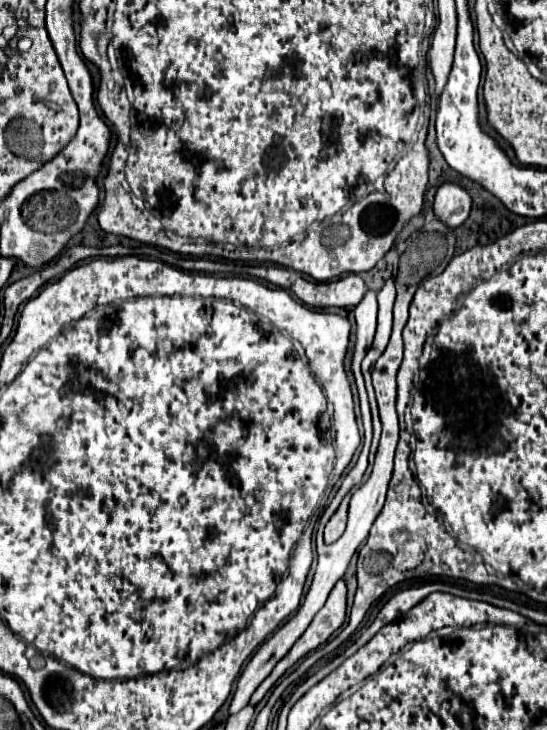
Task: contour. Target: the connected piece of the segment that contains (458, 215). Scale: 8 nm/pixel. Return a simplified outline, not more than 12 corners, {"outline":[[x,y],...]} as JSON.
{"outline":[[446,182],[434,198],[434,212],[450,228],[468,218],[472,198]]}

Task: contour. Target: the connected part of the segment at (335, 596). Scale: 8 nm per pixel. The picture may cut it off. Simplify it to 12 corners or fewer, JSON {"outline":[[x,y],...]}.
{"outline":[[338,580],[316,620],[256,688],[258,704],[300,658],[324,644],[346,620],[346,582]]}

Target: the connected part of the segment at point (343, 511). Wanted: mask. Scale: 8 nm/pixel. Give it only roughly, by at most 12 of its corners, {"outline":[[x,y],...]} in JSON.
{"outline":[[344,500],[324,530],[324,542],[332,544],[342,536],[348,520]]}

